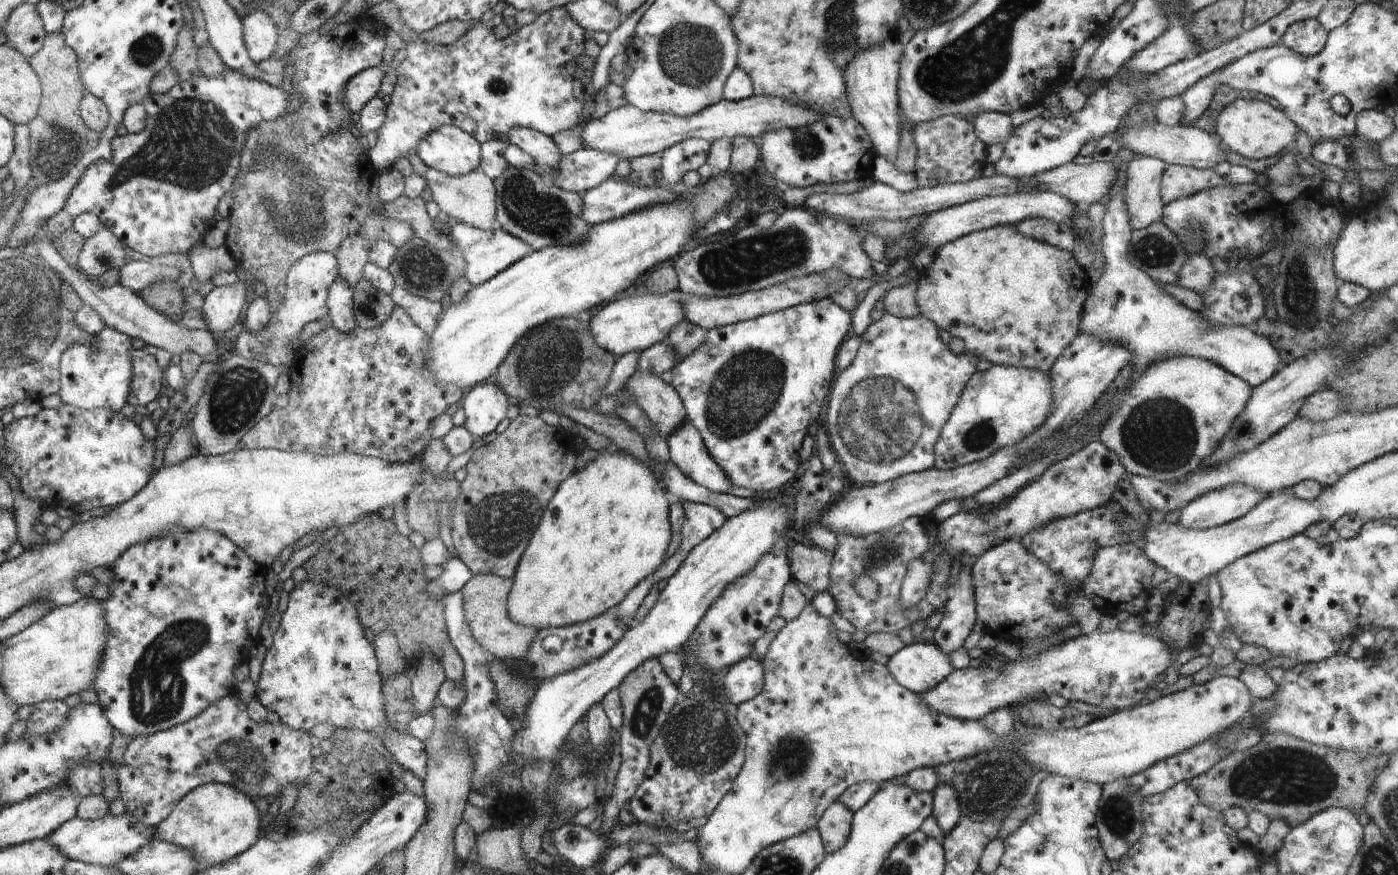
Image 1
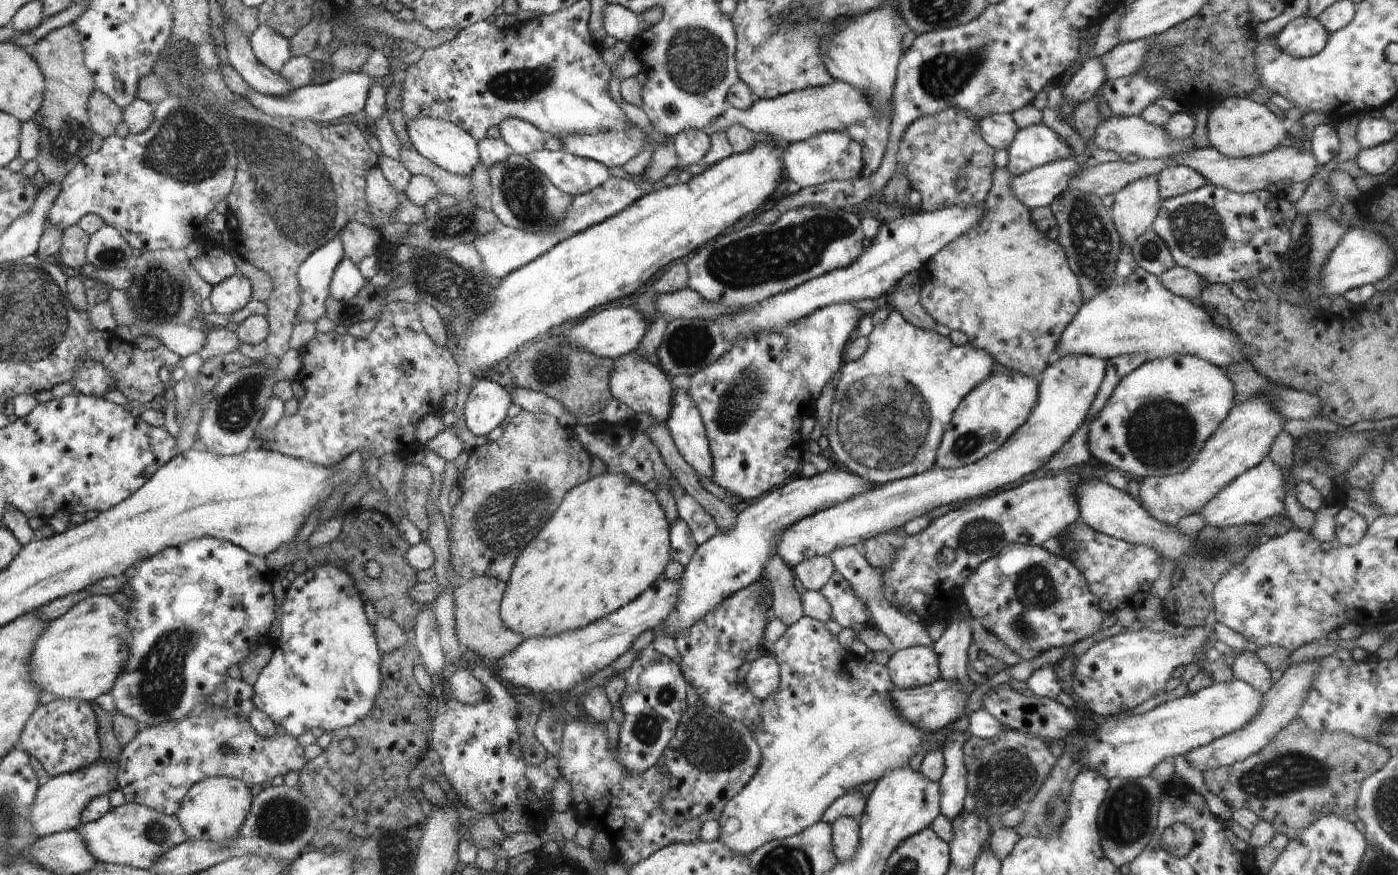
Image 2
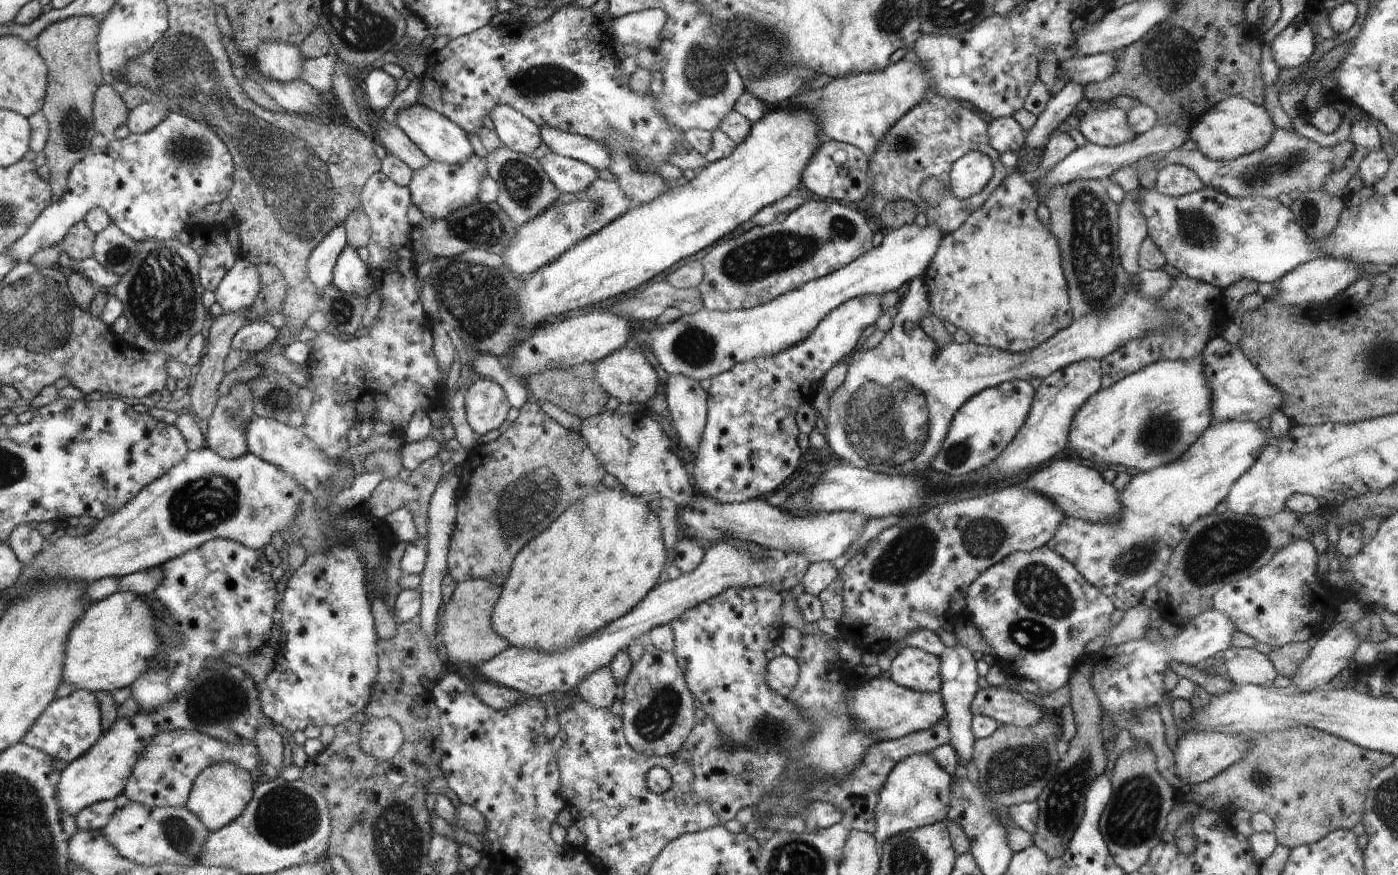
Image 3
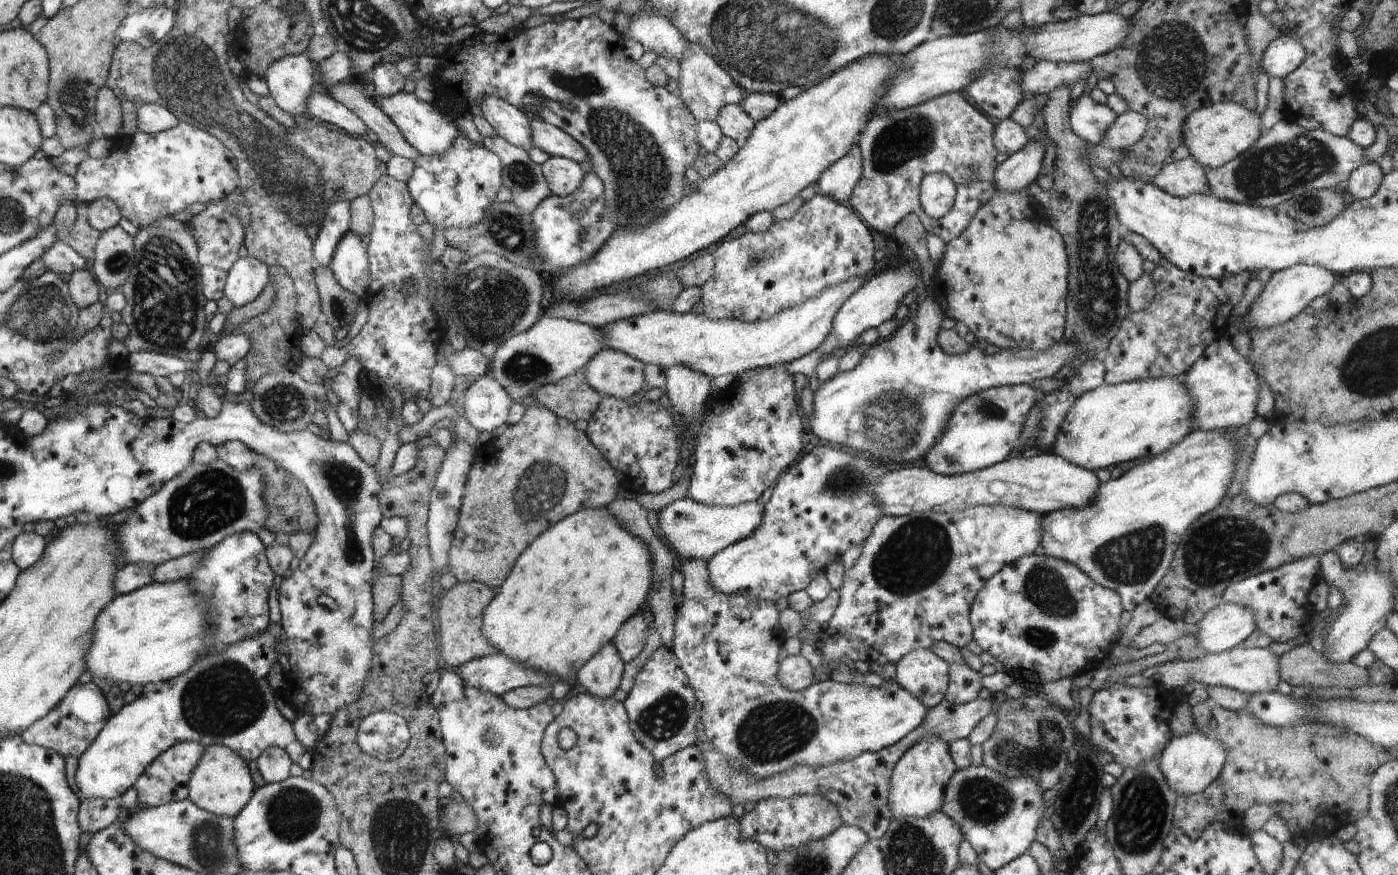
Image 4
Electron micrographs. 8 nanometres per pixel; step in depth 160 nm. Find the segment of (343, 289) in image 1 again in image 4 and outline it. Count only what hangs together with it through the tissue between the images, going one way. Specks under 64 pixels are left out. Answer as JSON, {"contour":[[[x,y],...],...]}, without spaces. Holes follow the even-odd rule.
{"contour":[[[348,232],[340,240],[329,265],[338,284],[359,300],[365,298],[371,282],[366,250],[361,238]]]}

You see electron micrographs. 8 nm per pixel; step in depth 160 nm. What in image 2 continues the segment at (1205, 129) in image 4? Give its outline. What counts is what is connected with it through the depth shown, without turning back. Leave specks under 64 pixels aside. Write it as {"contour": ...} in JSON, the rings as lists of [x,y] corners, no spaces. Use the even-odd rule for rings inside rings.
{"contour":[[[1226,97],[1210,107],[1207,118],[1208,140],[1219,153],[1232,158],[1254,158],[1274,150],[1288,136],[1288,123],[1282,122],[1272,111],[1248,97]]]}

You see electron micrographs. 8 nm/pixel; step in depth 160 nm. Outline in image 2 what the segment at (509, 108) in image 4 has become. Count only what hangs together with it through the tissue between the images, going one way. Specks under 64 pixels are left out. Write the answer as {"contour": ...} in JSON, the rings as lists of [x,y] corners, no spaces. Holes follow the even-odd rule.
{"contour":[[[514,117],[504,119],[499,124],[499,131],[501,139],[514,153],[522,156],[544,149],[548,137],[528,121]]]}

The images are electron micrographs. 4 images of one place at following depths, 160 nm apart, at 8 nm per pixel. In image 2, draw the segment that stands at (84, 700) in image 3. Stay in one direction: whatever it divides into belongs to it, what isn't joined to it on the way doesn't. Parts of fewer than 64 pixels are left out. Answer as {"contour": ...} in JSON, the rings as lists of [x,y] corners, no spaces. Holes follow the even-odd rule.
{"contour":[[[59,698],[39,708],[28,719],[20,739],[21,748],[36,757],[50,777],[90,767],[102,758],[98,722],[90,702]]]}

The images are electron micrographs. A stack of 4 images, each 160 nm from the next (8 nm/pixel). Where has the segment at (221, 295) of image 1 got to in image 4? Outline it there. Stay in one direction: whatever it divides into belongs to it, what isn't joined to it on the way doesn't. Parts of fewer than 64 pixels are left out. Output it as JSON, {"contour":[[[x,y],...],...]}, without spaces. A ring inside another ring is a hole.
{"contour":[[[255,257],[240,258],[230,271],[224,288],[234,307],[242,307],[257,299],[269,284],[268,266]]]}

